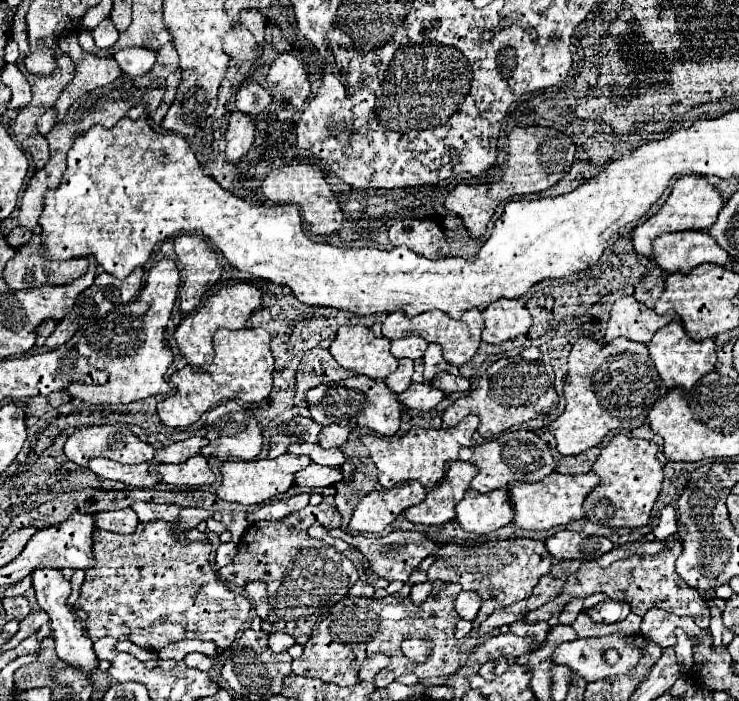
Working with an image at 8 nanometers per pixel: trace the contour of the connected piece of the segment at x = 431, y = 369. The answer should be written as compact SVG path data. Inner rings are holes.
M429 343L425 355L423 355L423 361L425 361L425 381L431 381L437 373L441 371L447 371L447 361L443 359L441 355L441 347L437 343Z

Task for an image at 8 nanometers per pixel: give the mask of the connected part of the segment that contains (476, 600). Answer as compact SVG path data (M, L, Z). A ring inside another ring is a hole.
M461 591L455 601L457 613L461 615L461 619L467 619L467 621L475 619L479 607L481 607L481 597L475 591Z

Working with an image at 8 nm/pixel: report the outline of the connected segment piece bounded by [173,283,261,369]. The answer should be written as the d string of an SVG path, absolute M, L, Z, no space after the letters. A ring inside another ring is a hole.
M247 283L223 287L217 295L207 297L203 307L191 315L185 315L183 321L177 325L173 337L179 345L181 355L187 359L187 365L191 367L207 367L213 361L213 343L211 337L217 329L245 329L245 321L251 317L251 313L261 305L261 293Z

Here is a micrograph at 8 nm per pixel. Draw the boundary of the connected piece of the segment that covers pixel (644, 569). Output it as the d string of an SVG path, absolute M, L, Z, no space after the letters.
M673 537L667 541L665 553L659 555L633 555L621 561L615 561L607 569L599 567L595 561L583 561L581 569L567 577L565 587L561 595L557 595L553 601L541 605L535 611L529 611L523 619L525 621L547 621L551 615L559 615L565 603L569 603L575 597L589 597L593 593L605 593L613 601L627 601L631 605L631 611L637 615L645 615L651 607L665 609L675 615L687 615L693 617L695 623L703 629L709 627L709 605L707 599L699 595L699 591L691 589L677 573L675 573L675 561L681 553L681 543Z

